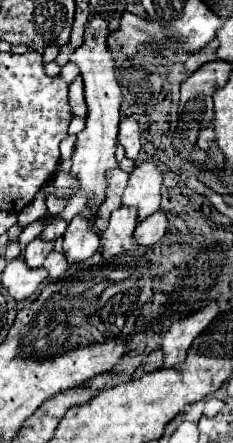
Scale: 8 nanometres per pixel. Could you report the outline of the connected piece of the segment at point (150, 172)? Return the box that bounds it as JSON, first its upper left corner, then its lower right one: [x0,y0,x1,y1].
[121,159,161,221]

